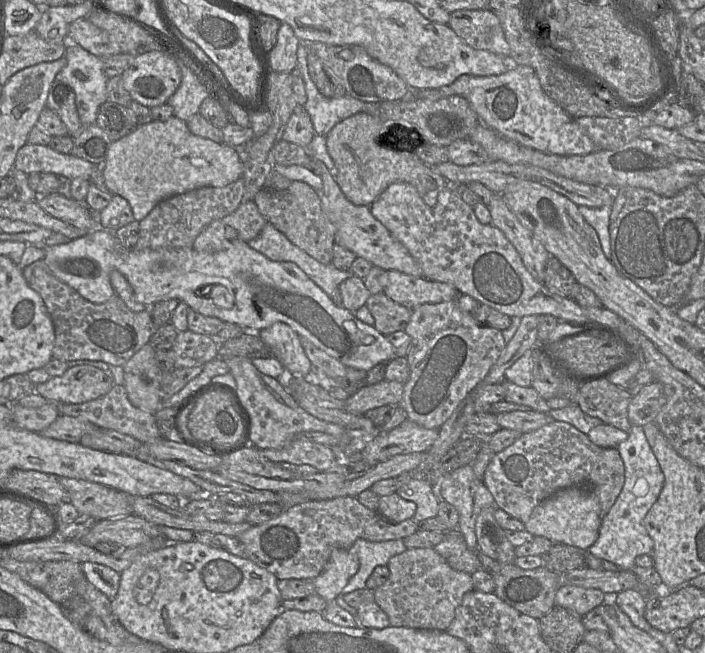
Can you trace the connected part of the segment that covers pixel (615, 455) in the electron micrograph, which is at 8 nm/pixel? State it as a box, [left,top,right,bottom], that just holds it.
[483,421,625,524]

